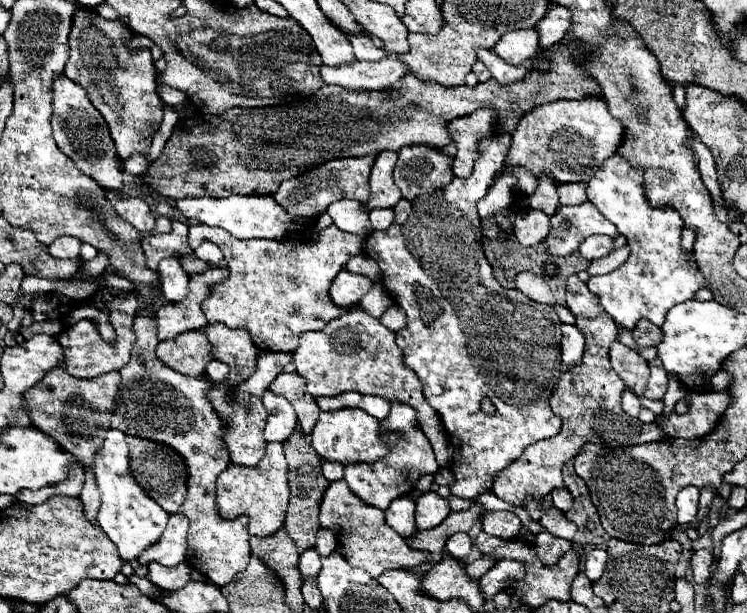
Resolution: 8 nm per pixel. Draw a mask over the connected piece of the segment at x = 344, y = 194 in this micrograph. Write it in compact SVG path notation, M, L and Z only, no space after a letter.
M350 157L350 159L332 159L324 165L318 165L310 169L308 173L302 173L298 177L292 177L280 185L280 189L274 193L274 199L288 209L288 213L302 215L302 217L318 217L326 211L326 207L340 199L356 199L360 203L370 199L370 169L374 165L374 157Z

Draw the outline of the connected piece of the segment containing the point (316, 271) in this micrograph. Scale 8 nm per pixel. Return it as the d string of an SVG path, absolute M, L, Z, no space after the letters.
M192 225L190 227L190 247L200 245L202 241L216 243L224 259L230 265L230 277L218 285L210 299L202 303L202 311L208 317L208 323L224 323L228 327L246 327L250 333L254 345L262 351L286 351L292 353L298 347L298 337L304 331L318 331L322 329L330 319L340 317L342 313L348 313L350 307L336 307L330 299L330 285L338 271L342 271L342 265L352 257L364 251L364 237L358 237L354 233L346 233L338 227L326 227L318 233L316 241L266 241L266 239L250 239L240 241L234 239L228 231L220 227L208 227L208 225Z

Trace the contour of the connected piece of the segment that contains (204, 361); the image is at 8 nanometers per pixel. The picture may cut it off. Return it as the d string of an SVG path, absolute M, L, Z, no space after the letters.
M192 329L174 339L160 341L156 355L170 369L188 377L202 377L206 365L214 359L212 343L208 341L204 329Z

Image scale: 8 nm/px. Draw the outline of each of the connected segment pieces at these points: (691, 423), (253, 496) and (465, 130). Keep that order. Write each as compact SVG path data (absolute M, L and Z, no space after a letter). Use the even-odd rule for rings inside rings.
M708 391L708 393L690 393L688 411L684 415L670 413L658 415L656 425L668 437L682 437L682 439L698 439L708 435L720 415L726 411L730 403L728 391Z
M268 443L266 455L254 467L230 463L228 469L224 469L216 481L218 515L222 515L222 519L234 519L246 515L250 519L248 523L250 537L270 537L270 533L276 533L286 519L288 497L290 497L286 473L288 473L288 463L284 459L280 443Z
M482 107L476 109L464 117L452 119L446 125L446 131L456 145L456 157L454 157L454 175L468 177L474 169L474 161L478 159L480 141L488 139L498 133L498 113L496 109Z

